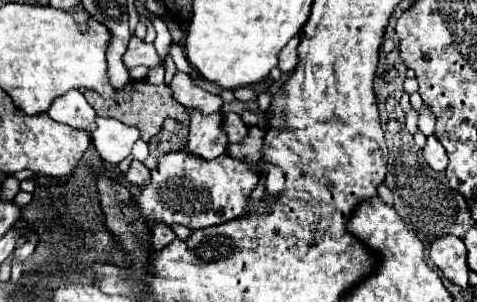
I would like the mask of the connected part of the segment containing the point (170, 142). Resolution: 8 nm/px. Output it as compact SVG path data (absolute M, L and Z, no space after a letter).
M167 118L163 122L161 132L149 142L149 156L143 162L147 168L155 168L157 160L161 154L169 152L169 150L179 150L179 146L185 146L185 138L189 134L189 126L181 124L173 118Z

